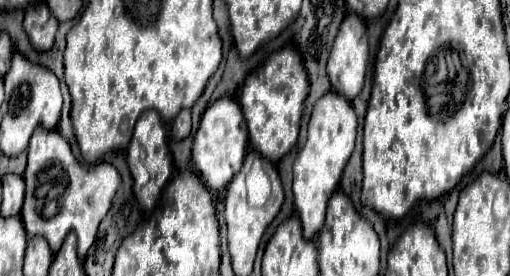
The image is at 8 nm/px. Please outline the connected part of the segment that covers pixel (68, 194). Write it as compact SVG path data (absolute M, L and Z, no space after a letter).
M35 128L31 140L29 140L29 160L25 170L25 202L21 220L25 224L27 236L45 236L51 250L57 252L67 236L69 230L77 234L79 246L77 254L79 260L85 260L85 254L89 246L95 240L97 226L101 218L111 208L111 200L121 186L121 176L113 164L101 164L93 168L83 168L73 152L67 140L59 136L59 130L47 130L47 128Z

